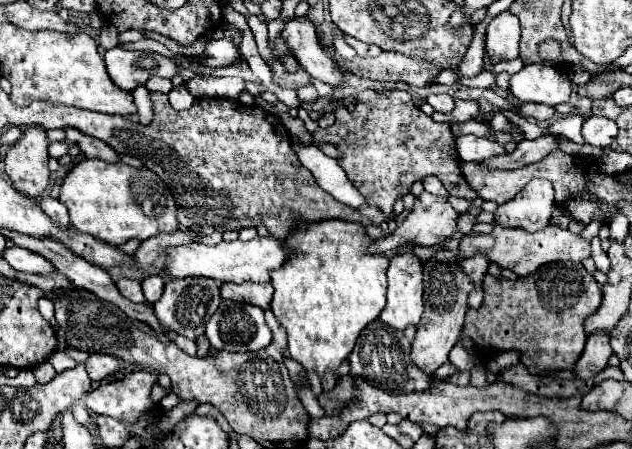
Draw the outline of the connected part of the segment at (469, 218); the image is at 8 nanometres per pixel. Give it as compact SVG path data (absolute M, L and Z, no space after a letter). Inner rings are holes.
M472 207L470 211L466 211L460 219L458 219L458 231L462 233L462 235L466 235L466 233L470 233L472 231L472 225L474 225L474 215L478 215L478 207Z

